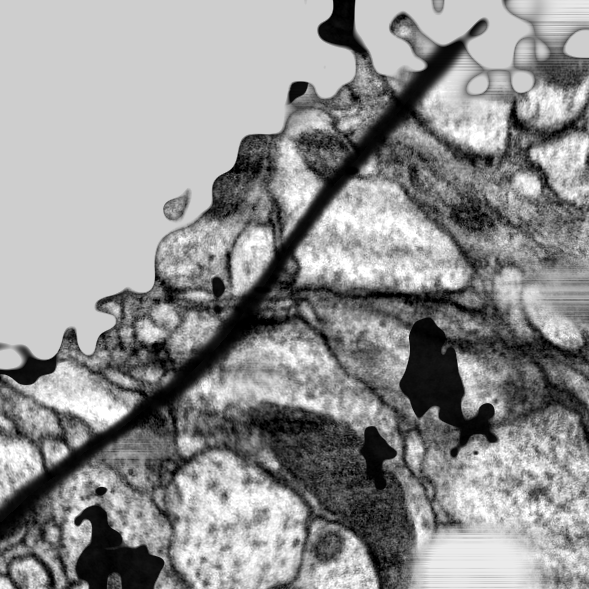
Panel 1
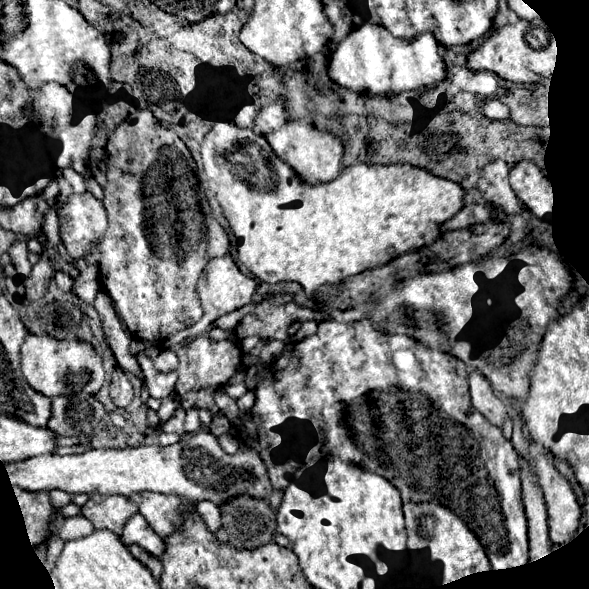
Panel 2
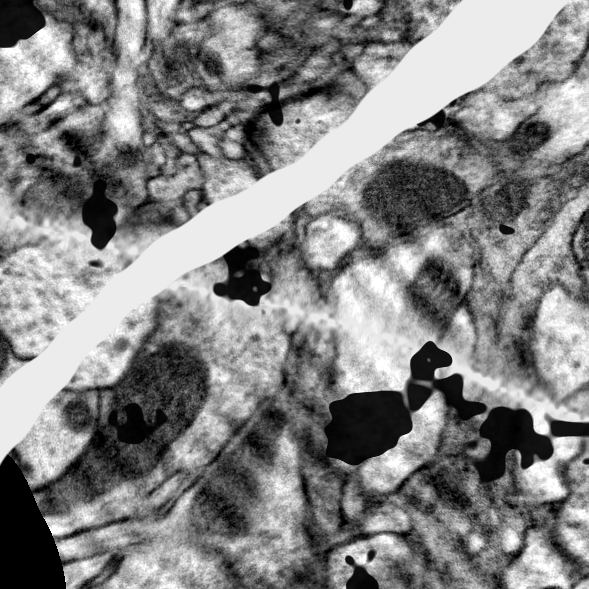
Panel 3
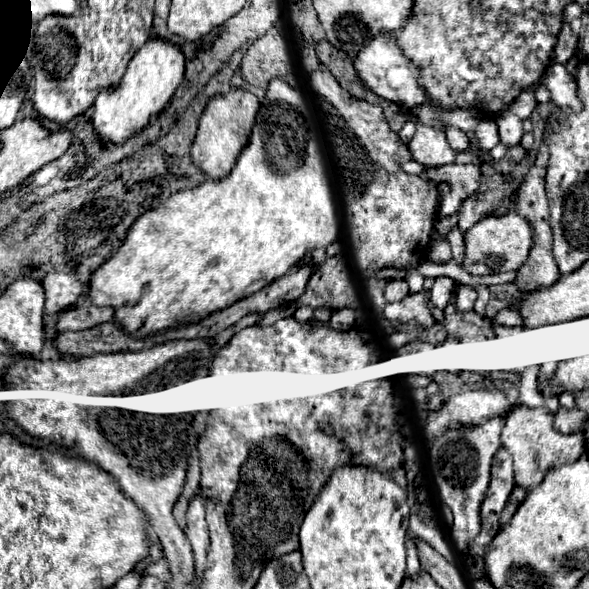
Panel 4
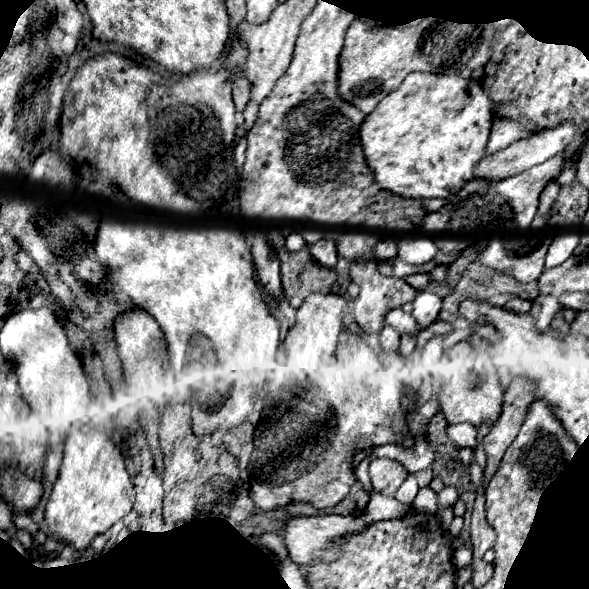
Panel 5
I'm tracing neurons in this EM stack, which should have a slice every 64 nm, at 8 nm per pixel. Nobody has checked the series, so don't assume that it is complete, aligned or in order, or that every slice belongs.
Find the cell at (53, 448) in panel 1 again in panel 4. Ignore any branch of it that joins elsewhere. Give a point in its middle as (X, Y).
(501, 486)

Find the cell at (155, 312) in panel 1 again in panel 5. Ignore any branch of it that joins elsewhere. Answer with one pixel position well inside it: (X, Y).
(389, 338)

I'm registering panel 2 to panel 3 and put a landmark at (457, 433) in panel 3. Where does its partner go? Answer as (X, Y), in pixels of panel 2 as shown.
(383, 149)

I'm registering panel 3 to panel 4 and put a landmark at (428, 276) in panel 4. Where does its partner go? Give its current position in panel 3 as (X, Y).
(231, 124)

